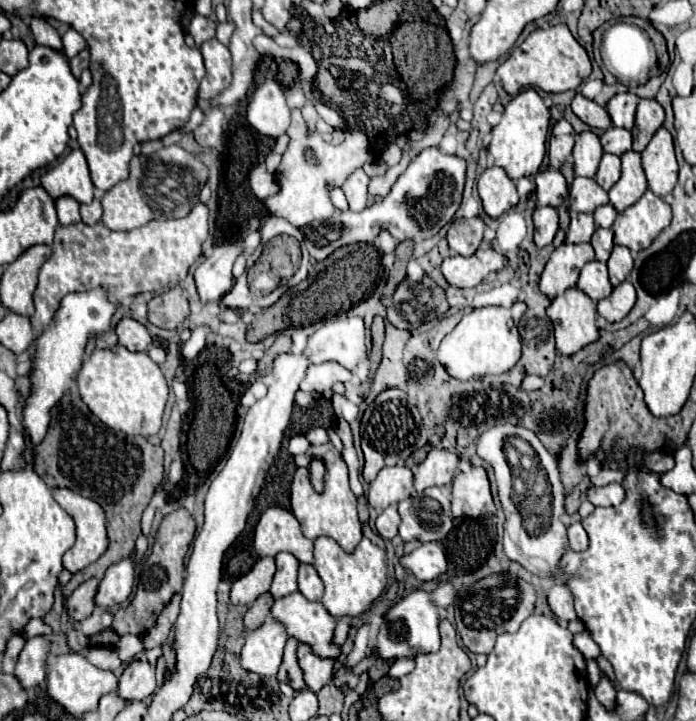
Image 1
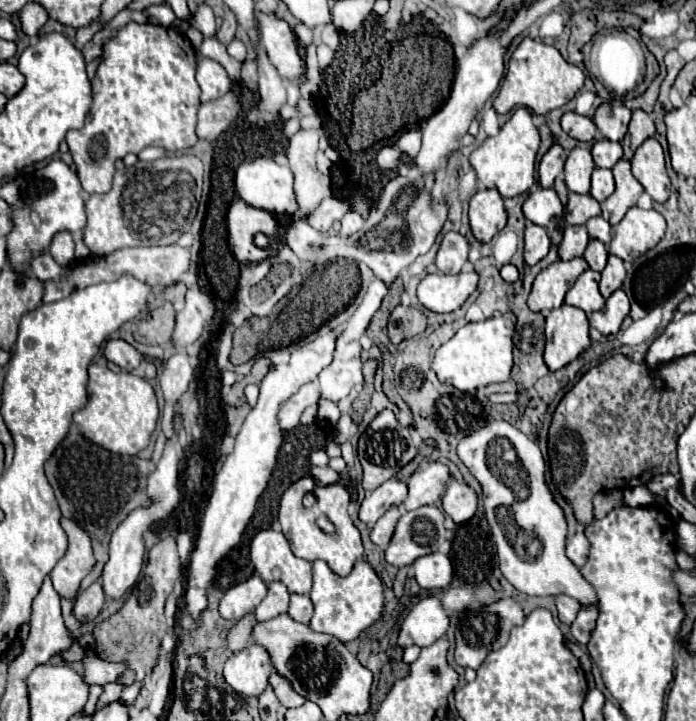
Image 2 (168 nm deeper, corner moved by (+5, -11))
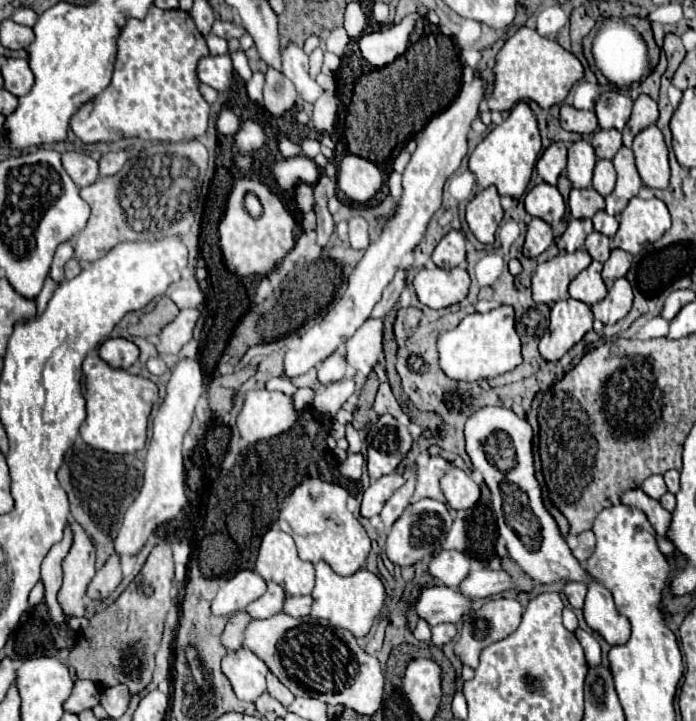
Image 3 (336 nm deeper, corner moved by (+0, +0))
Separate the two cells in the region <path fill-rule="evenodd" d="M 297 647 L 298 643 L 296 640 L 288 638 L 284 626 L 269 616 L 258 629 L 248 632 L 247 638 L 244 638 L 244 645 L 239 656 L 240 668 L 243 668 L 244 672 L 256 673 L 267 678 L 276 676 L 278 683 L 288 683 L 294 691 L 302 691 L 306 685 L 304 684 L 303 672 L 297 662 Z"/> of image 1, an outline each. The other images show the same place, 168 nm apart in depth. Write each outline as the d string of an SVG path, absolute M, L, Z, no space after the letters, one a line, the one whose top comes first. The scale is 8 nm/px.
M269 616L244 638L239 656L240 668L267 678L277 676L287 640L287 630Z
M288 638L284 647L283 659L276 676L278 683L288 683L294 691L302 691L304 684L303 672L297 662L296 649L298 643L292 638Z

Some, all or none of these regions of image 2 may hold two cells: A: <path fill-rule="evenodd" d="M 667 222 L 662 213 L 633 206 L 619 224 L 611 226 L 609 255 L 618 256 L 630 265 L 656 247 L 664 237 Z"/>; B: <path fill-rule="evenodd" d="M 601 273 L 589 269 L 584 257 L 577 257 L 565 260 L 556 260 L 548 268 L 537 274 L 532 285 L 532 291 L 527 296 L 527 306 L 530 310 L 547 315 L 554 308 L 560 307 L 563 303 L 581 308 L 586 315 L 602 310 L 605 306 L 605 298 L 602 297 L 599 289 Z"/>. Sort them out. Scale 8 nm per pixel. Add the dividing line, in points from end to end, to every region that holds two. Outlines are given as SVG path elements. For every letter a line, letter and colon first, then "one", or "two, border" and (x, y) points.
A: one
B: two, border (588, 269), (567, 290), (563, 299), (564, 302)

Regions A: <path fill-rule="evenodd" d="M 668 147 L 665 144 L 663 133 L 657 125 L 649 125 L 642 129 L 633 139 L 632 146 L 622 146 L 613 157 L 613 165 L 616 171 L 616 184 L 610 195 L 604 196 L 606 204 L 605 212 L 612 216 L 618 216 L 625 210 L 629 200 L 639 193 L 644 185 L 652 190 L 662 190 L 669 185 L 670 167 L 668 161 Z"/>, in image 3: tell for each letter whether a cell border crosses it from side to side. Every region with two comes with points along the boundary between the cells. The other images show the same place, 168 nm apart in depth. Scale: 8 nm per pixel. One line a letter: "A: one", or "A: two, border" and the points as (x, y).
A: two, border (630, 147), (638, 175), (644, 184)

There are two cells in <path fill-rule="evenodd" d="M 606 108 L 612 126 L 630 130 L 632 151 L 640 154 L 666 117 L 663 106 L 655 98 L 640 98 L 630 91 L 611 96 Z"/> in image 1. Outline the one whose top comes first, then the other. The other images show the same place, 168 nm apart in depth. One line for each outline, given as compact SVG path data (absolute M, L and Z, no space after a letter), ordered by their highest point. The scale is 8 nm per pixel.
M630 91L611 96L606 108L611 117L612 126L633 130L639 101L640 97Z
M640 98L635 115L635 126L630 130L632 151L641 154L645 150L657 129L662 127L665 117L663 106L655 98Z

